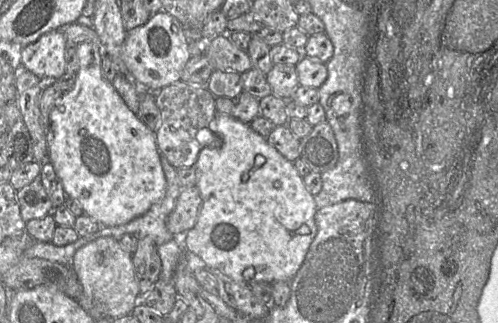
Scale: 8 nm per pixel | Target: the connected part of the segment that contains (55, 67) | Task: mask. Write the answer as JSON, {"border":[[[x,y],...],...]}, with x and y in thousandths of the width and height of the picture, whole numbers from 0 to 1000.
{"border":[[[106,93],[46,146],[42,198],[86,251],[110,251],[133,226],[133,155],[129,99]]]}

